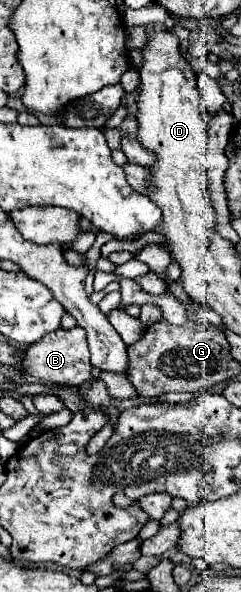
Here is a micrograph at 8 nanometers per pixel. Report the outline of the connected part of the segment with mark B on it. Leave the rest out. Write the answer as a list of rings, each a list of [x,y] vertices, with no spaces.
[[[82,327],[74,329],[58,329],[56,333],[48,333],[48,337],[42,337],[40,341],[28,345],[24,349],[24,361],[22,369],[24,375],[32,375],[38,381],[50,381],[58,385],[82,385],[90,379],[90,351],[86,341],[86,331]]]

